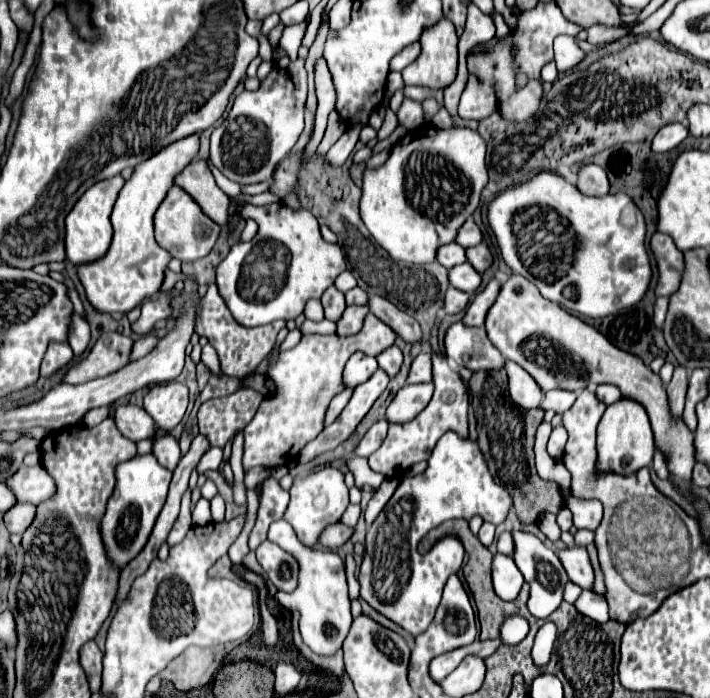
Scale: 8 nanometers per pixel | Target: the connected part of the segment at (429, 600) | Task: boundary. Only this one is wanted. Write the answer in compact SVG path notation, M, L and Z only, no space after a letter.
M449 430L436 443L436 447L428 459L426 471L420 475L414 475L414 477L402 479L398 489L394 491L392 499L386 503L384 511L380 511L380 515L368 529L366 553L364 553L360 575L358 575L360 597L366 599L376 611L380 611L388 619L392 619L394 623L404 627L408 633L412 633L412 635L424 633L434 619L446 579L452 573L458 573L464 563L464 545L460 543L460 539L456 535L446 535L446 537L438 539L428 553L422 555L418 551L418 543L422 541L422 537L430 529L438 527L440 523L444 523L448 519L466 519L468 521L468 519L480 515L484 521L500 525L506 519L510 509L512 509L510 493L504 487L494 483L494 479L486 467L484 455L480 453L476 441L472 441L470 437L456 437L454 431Z

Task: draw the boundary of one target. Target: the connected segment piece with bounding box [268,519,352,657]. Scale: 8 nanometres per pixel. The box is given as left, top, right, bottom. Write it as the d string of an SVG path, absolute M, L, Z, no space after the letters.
M284 521L272 523L268 531L268 541L280 545L284 551L292 553L300 563L300 577L298 577L298 589L291 593L277 592L275 598L288 610L300 612L300 633L304 643L322 657L332 657L336 651L340 651L350 625L352 625L352 613L350 613L350 597L348 597L348 585L346 585L346 573L344 563L334 551L312 551L310 547L302 545L294 533L294 529Z

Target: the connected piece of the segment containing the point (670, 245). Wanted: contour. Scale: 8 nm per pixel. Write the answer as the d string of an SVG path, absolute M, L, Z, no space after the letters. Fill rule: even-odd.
M654 233L650 245L652 245L654 257L658 261L658 271L660 271L656 295L658 297L672 295L672 291L676 291L676 287L680 285L680 275L684 273L684 253L664 233ZM678 267L680 267L680 273L678 273Z

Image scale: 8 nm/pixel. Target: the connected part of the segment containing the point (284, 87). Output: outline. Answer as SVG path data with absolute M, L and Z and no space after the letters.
M274 61L272 73L262 81L258 91L242 91L228 117L212 131L210 161L230 181L240 185L270 181L278 163L292 151L304 129L306 103L306 69L304 61Z

